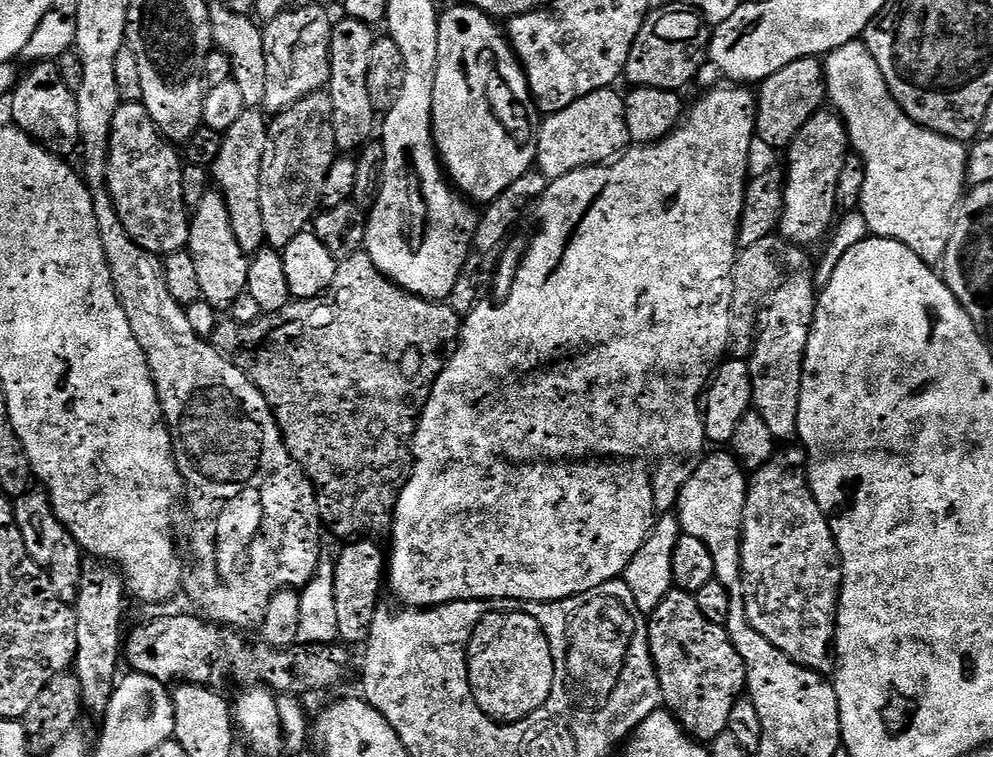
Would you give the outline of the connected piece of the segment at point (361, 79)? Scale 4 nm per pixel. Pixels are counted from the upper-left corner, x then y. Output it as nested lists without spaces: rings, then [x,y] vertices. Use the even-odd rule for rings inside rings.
[[[349,16],[337,19],[331,32],[331,74],[329,76],[328,93],[334,102],[335,144],[342,154],[352,154],[371,141],[378,114],[370,100],[369,70],[370,55],[376,34],[371,25],[362,23]]]

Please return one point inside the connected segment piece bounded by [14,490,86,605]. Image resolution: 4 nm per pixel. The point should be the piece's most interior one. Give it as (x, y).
(56, 551)

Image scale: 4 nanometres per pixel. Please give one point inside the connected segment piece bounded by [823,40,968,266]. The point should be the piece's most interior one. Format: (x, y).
(916, 179)

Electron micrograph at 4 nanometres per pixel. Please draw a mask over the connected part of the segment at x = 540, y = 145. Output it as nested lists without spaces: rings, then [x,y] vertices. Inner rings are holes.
[[[603,88],[586,94],[586,98],[578,98],[578,102],[566,110],[543,117],[536,138],[535,167],[549,181],[554,181],[579,168],[591,168],[611,161],[617,154],[623,153],[629,144],[624,96],[612,88]]]

